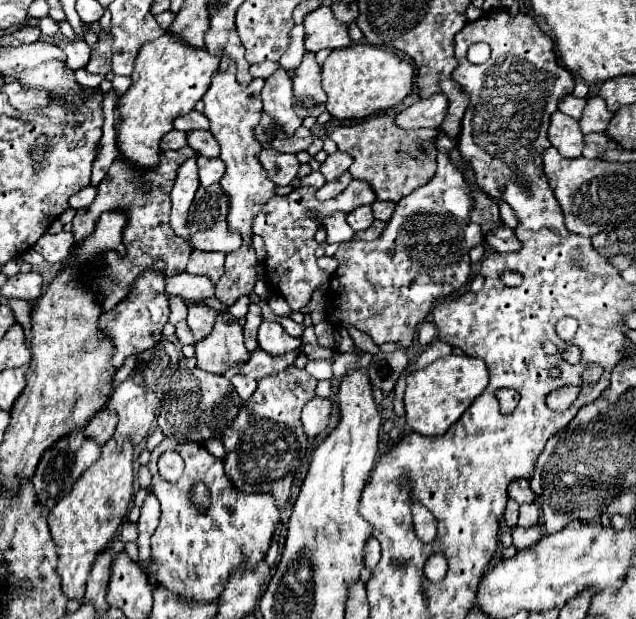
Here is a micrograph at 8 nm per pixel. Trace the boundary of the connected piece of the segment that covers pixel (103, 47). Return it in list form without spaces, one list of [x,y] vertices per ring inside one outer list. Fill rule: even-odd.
[[[90,24],[86,28],[92,30],[92,32],[96,32],[98,42],[92,46],[92,56],[90,56],[90,62],[84,66],[84,70],[106,76],[112,70],[112,66],[110,66],[110,48],[112,48],[114,38],[100,24]]]

